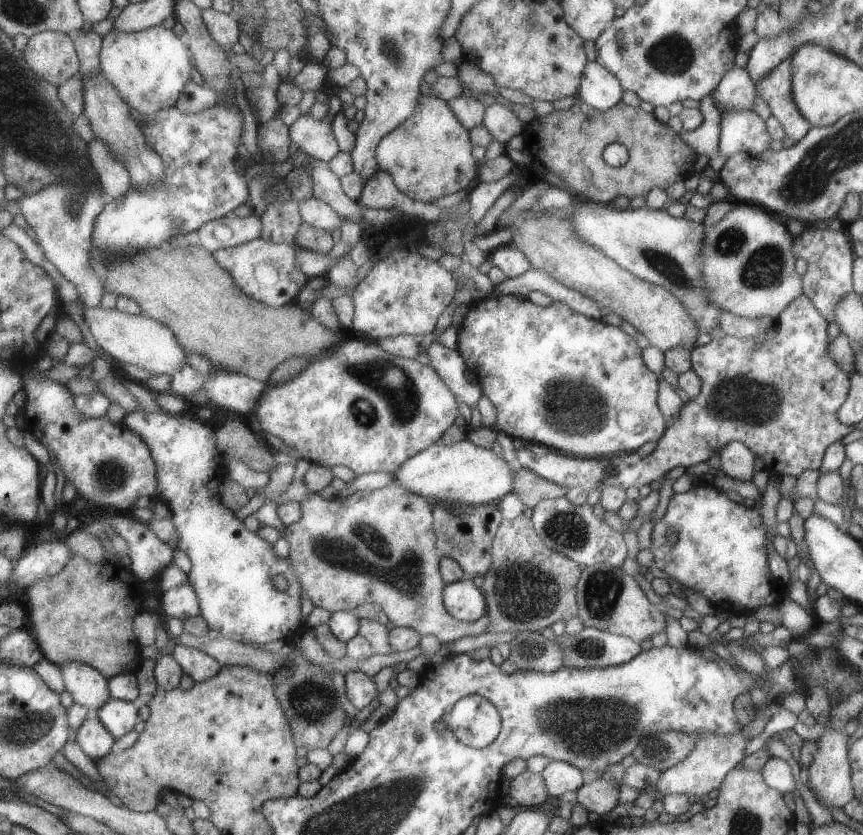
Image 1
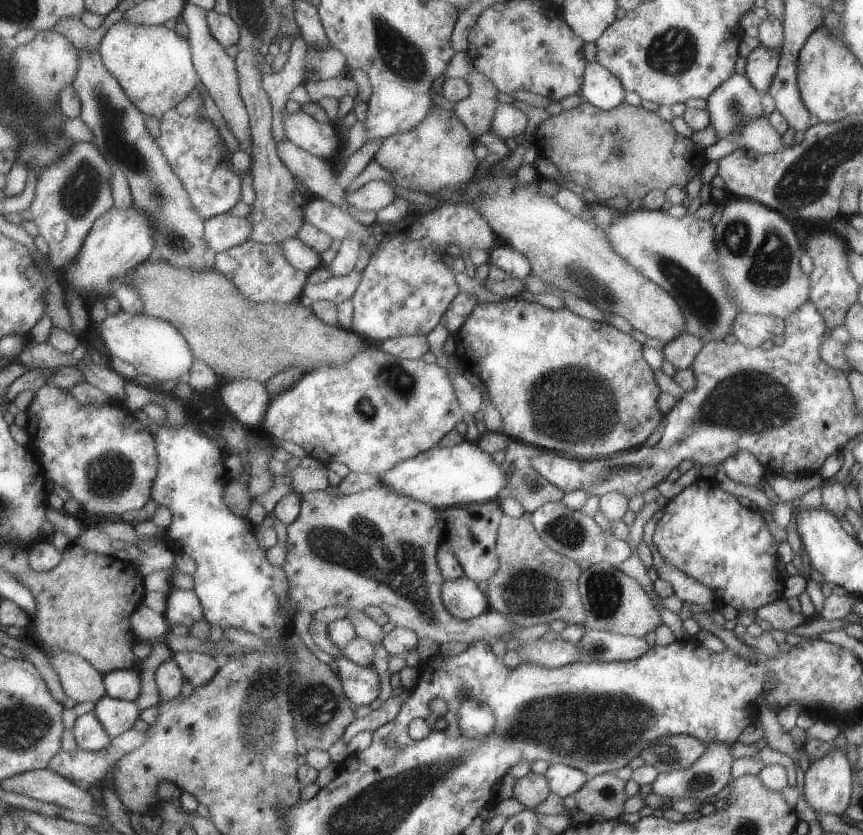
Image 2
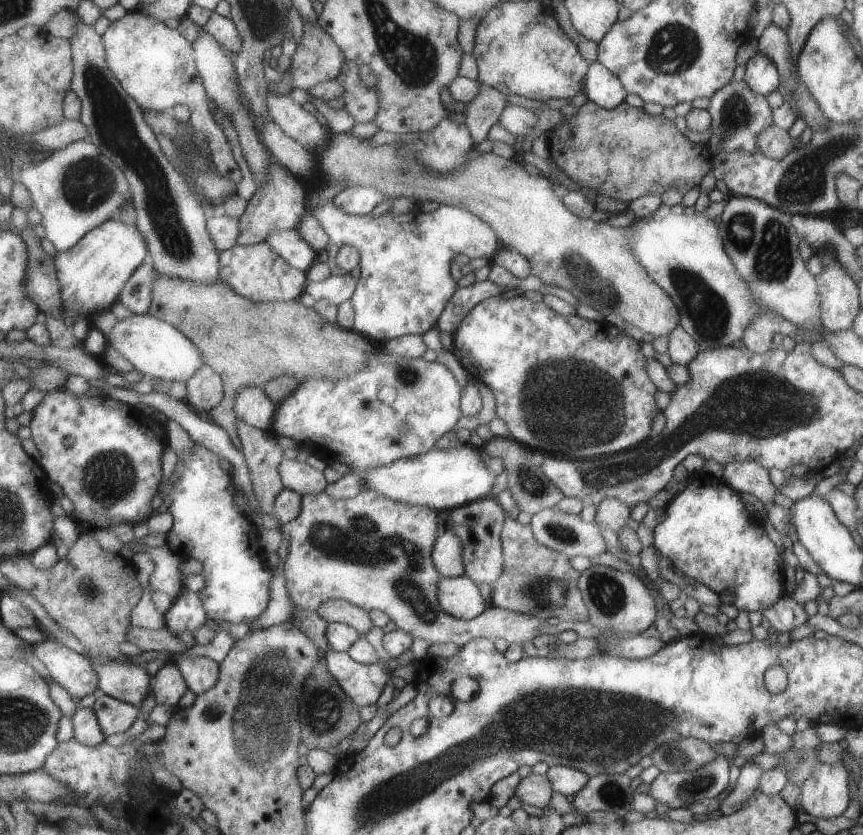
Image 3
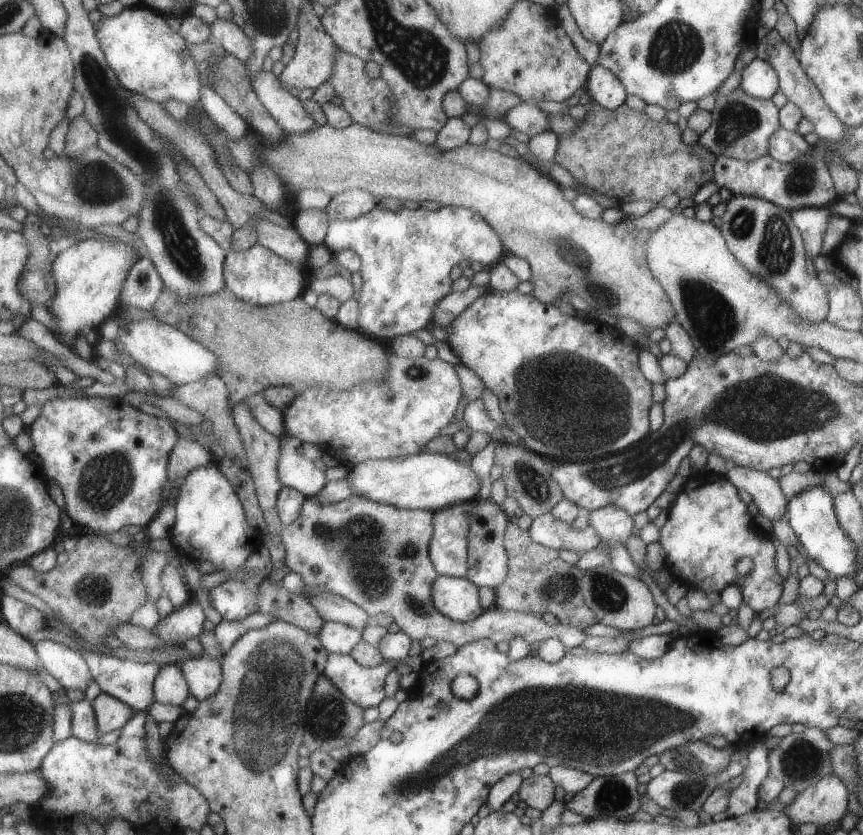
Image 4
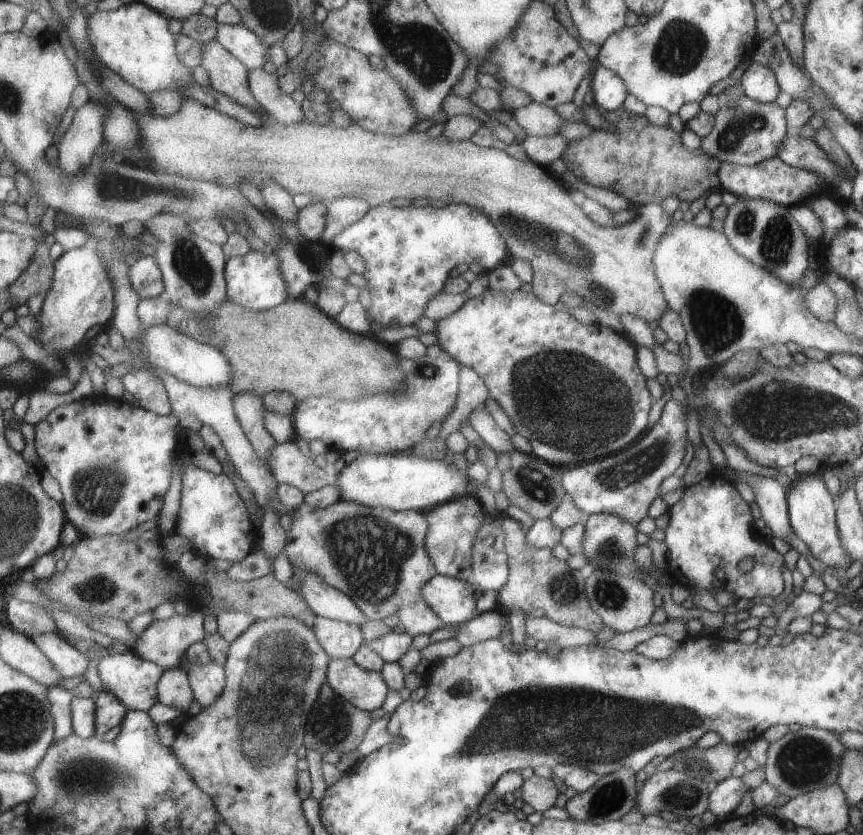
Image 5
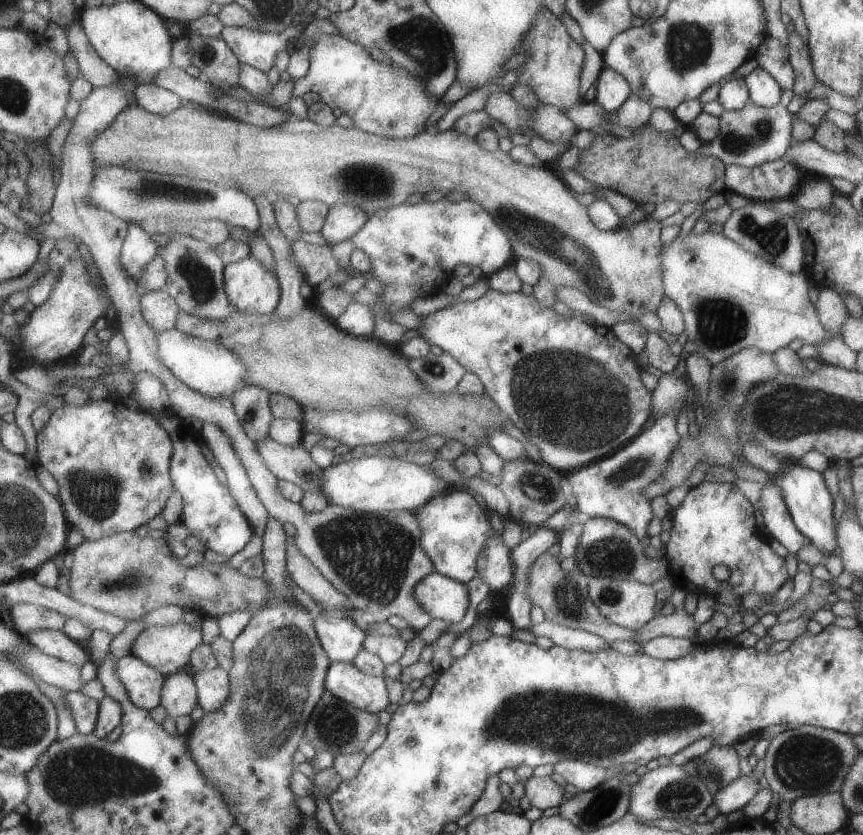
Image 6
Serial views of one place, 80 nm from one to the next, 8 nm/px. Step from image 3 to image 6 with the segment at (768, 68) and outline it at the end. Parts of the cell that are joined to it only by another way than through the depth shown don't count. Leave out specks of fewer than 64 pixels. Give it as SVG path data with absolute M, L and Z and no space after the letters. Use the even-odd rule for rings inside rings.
M761 67L755 68L745 78L748 88L748 97L754 105L769 108L779 105L782 88L775 82L775 79L765 72Z

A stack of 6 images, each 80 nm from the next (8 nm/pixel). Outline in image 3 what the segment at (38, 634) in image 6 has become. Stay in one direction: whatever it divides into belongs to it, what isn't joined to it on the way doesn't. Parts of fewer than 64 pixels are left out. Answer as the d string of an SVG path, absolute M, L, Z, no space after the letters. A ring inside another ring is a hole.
M46 638L34 647L51 678L74 697L81 699L99 688L99 675L81 650L72 649L55 638Z

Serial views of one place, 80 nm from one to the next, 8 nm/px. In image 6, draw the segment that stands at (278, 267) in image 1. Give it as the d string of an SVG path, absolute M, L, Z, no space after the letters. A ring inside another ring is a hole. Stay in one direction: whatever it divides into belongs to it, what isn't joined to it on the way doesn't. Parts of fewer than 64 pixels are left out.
M253 254L226 266L224 275L227 294L237 310L261 315L276 312L282 297L279 277Z

